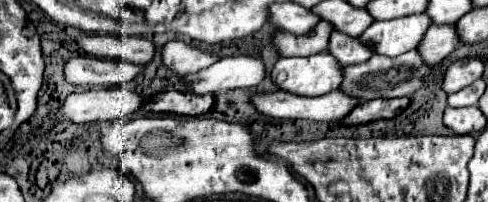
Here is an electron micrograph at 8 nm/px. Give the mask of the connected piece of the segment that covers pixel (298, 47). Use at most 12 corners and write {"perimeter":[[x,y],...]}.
{"perimeter":[[322,20],[318,28],[296,36],[274,36],[282,56],[310,56],[328,50],[334,26]]}

